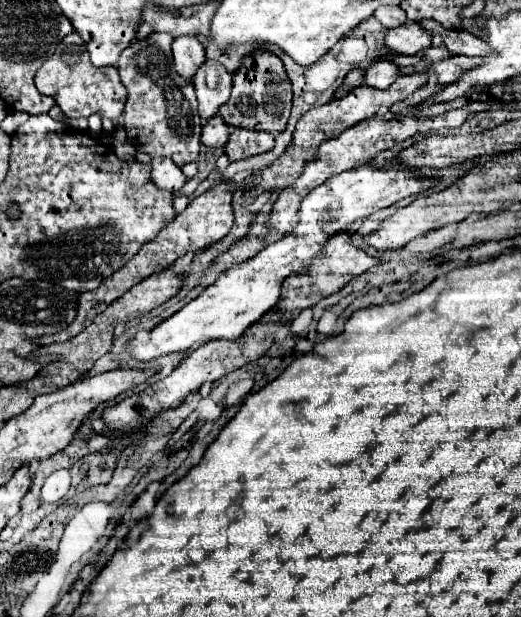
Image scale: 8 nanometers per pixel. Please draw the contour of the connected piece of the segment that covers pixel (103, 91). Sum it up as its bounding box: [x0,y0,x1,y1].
[36,31,126,119]

